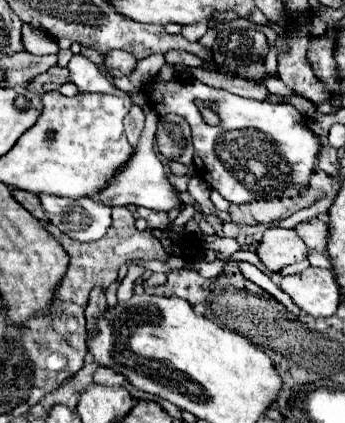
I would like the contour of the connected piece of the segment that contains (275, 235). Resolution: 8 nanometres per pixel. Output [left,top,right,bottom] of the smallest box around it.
[257,226,309,272]

